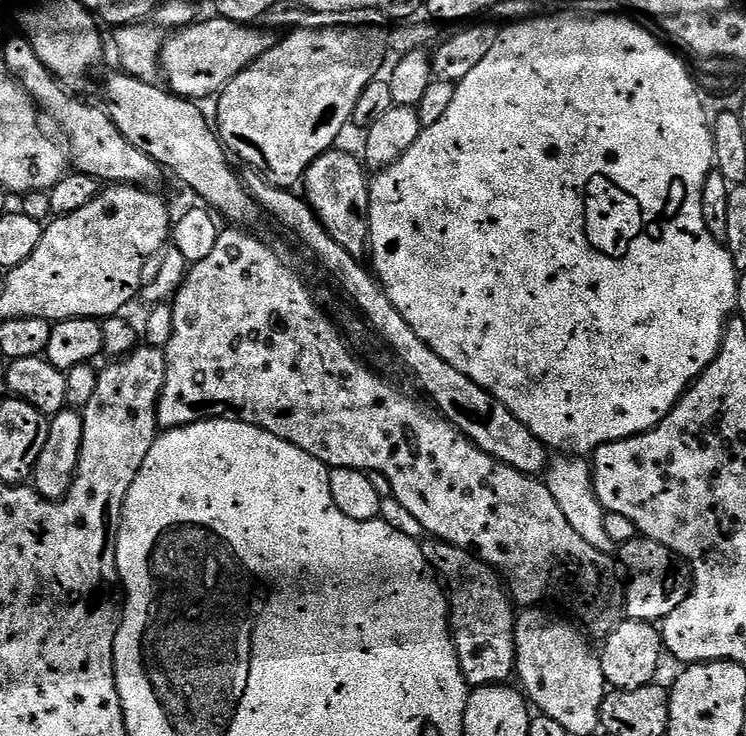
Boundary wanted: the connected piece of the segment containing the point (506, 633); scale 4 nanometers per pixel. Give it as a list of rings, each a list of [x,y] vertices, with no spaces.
[[[435,538],[427,542],[423,545],[424,556],[446,585],[452,641],[464,681],[472,688],[511,681],[516,670],[513,632],[517,613],[504,581],[473,553]]]

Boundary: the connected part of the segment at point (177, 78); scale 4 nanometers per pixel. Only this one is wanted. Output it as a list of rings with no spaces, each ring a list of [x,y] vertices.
[[[213,18],[214,20],[201,19],[199,22],[188,25],[177,31],[175,34],[169,35],[161,50],[160,67],[162,69],[163,79],[166,81],[167,87],[175,92],[177,96],[183,96],[185,100],[193,102],[204,102],[207,96],[211,98],[219,97],[224,87],[234,79],[242,70],[246,70],[258,58],[262,58],[262,54],[266,54],[272,49],[274,36],[268,32],[263,32],[260,26],[249,26],[247,23],[238,21],[230,21],[221,18]]]

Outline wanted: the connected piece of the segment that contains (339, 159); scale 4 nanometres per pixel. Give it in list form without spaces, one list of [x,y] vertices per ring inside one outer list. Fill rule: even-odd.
[[[339,150],[323,152],[308,167],[302,181],[302,195],[330,234],[330,238],[334,238],[338,246],[350,250],[350,254],[358,261],[363,261],[369,255],[372,239],[372,231],[368,225],[369,183],[370,176],[361,157]]]

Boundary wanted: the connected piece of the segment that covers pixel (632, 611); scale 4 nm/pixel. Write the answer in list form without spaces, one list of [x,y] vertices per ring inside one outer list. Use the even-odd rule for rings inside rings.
[[[637,538],[619,545],[618,564],[626,577],[624,611],[629,620],[663,622],[678,610],[678,606],[682,606],[682,602],[686,602],[692,590],[692,578],[684,561],[653,540]]]

